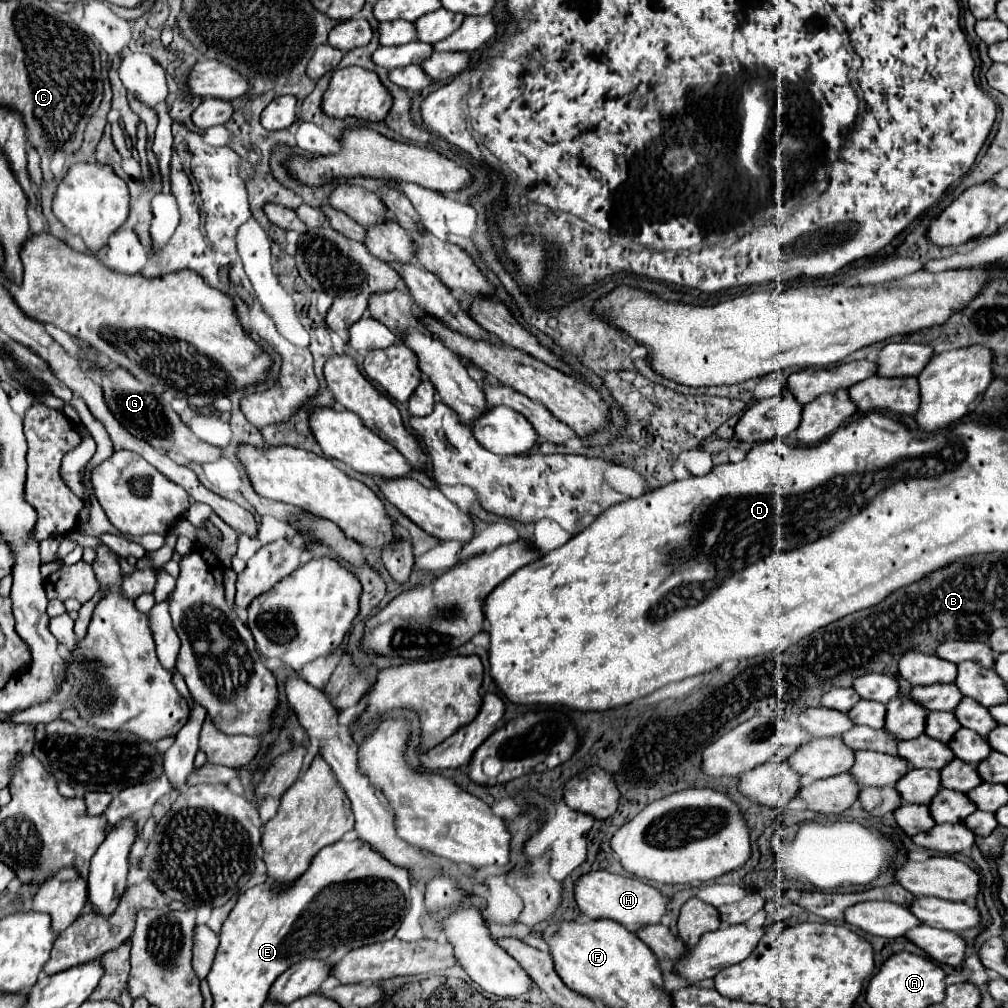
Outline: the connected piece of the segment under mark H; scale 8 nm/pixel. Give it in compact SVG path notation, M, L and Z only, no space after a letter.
M593 871L579 877L575 883L575 899L583 915L589 919L613 919L631 933L637 933L647 925L661 923L661 917L667 913L667 901L655 887L635 877L621 877L609 871Z

